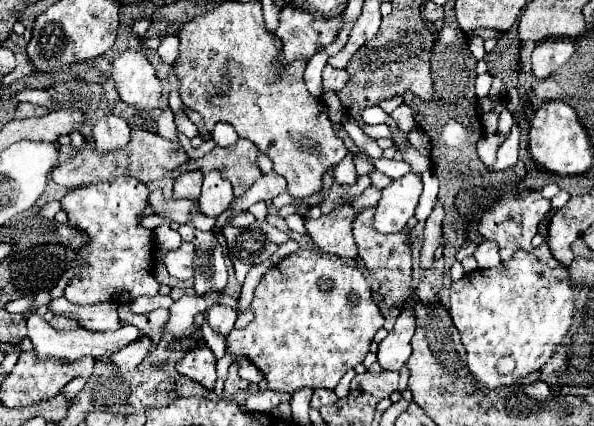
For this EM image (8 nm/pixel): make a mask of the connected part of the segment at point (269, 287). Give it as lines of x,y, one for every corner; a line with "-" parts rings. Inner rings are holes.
298,250
274,264
260,278
250,308
254,320
246,328
228,334
226,350
248,356
268,380
270,390
278,392
294,392
298,388
334,388
350,368
364,360
376,330
384,324
384,314
372,298
372,288
366,276
358,268
336,258
326,258
314,250
-
320,280
332,280
334,288
322,290

